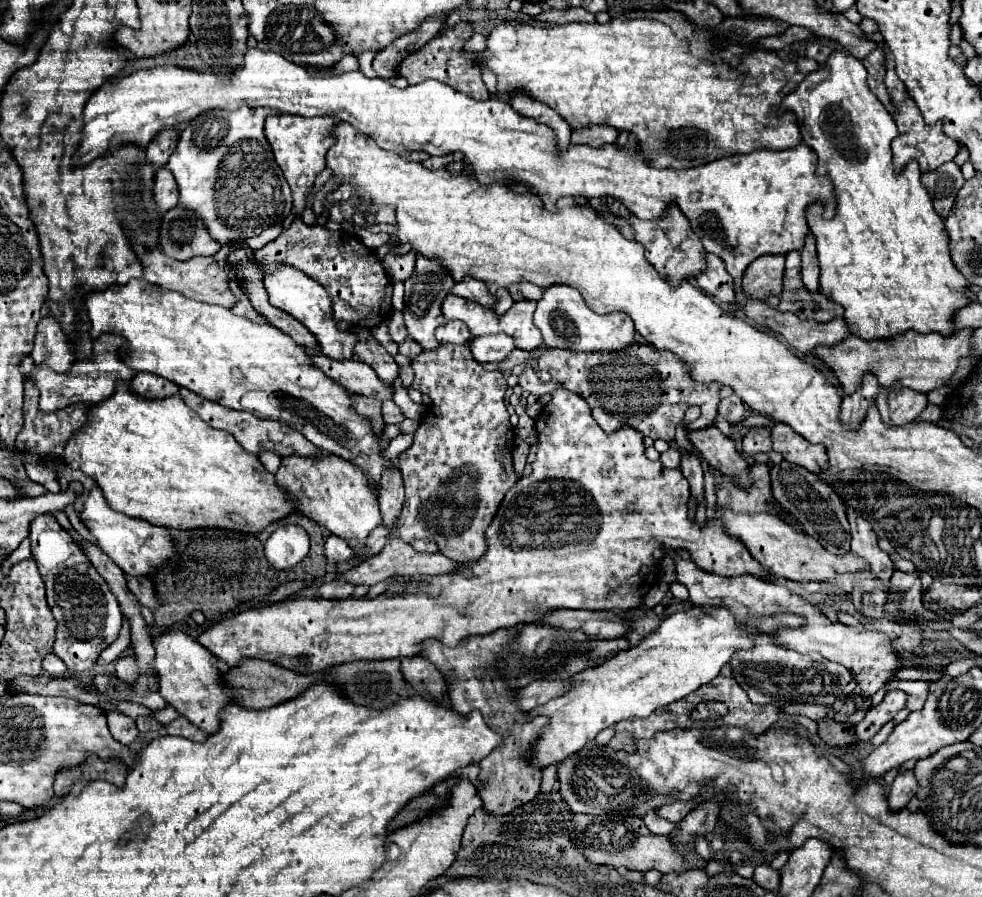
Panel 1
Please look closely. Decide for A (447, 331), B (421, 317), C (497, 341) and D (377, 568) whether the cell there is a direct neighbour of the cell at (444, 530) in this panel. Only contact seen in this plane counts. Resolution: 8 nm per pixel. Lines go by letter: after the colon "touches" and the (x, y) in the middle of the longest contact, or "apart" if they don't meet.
A: touches (454, 343)
B: touches (432, 349)
C: touches (472, 355)
D: touches (449, 558)

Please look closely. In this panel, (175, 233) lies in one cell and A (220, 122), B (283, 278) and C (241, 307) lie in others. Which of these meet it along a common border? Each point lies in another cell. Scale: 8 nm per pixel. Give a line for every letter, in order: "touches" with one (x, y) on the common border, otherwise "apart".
A: touches (203, 221)
B: apart
C: apart

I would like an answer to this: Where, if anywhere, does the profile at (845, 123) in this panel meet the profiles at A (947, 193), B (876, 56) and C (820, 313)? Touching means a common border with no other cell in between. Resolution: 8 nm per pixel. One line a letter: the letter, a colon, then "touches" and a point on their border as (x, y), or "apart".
A: touches (930, 198)
B: touches (871, 90)
C: touches (833, 301)

